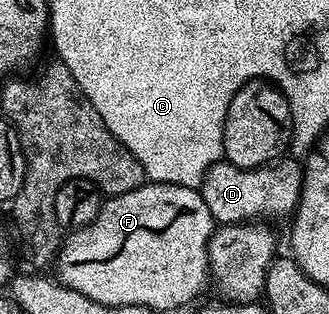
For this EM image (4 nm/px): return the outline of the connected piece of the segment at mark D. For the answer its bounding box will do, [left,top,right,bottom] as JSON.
[199,159,305,226]

